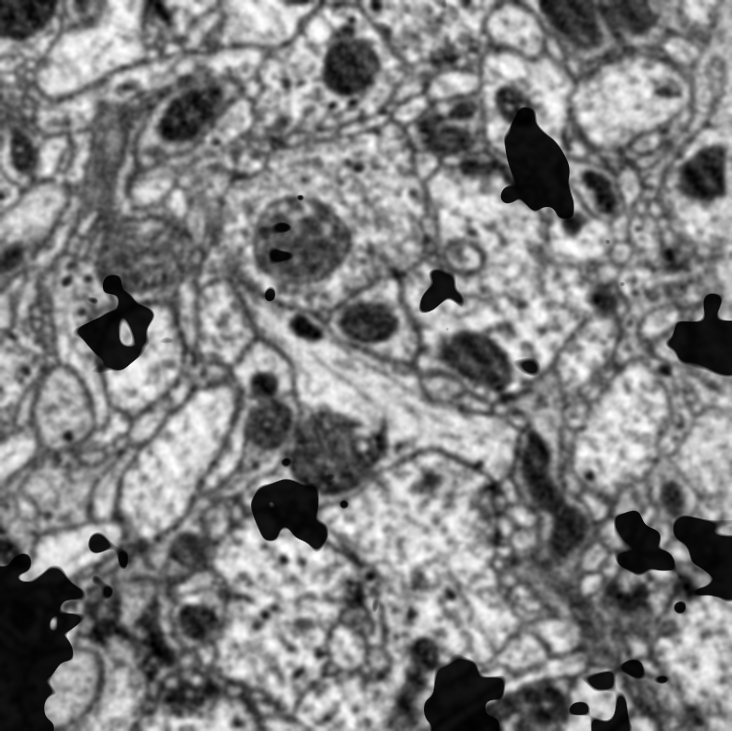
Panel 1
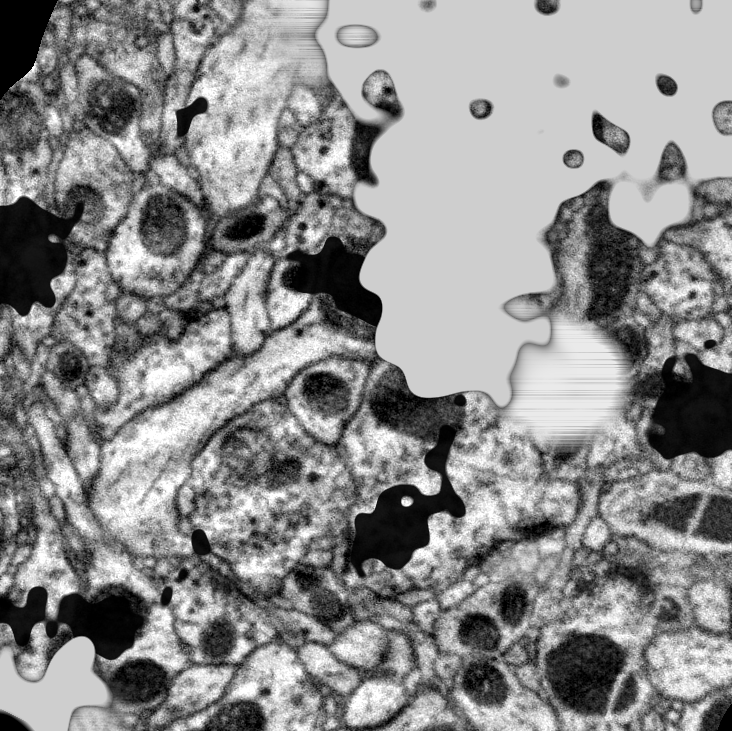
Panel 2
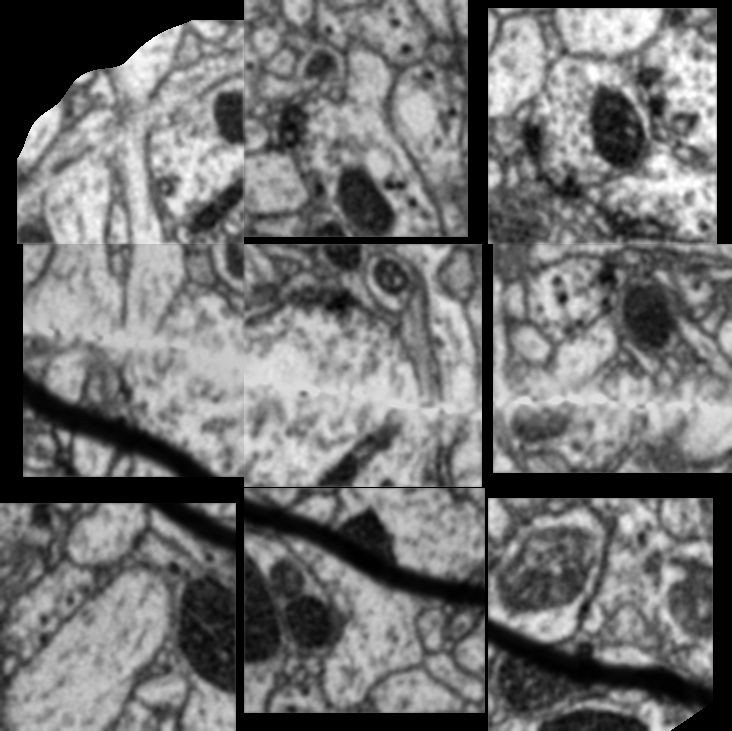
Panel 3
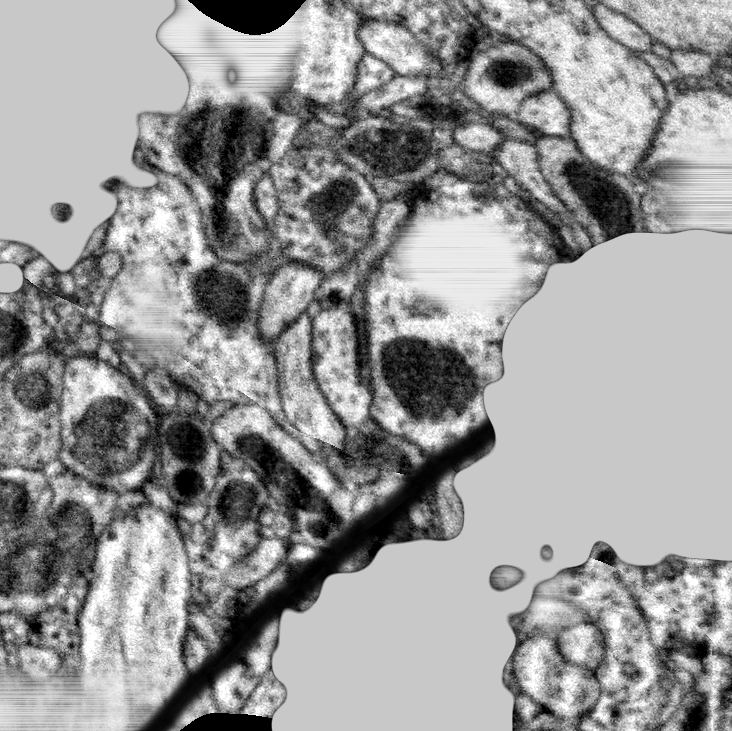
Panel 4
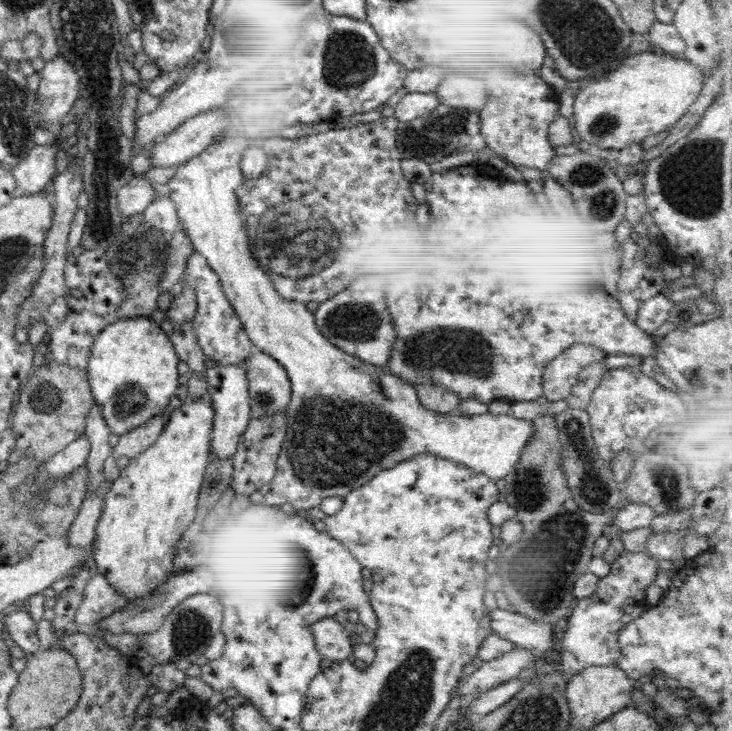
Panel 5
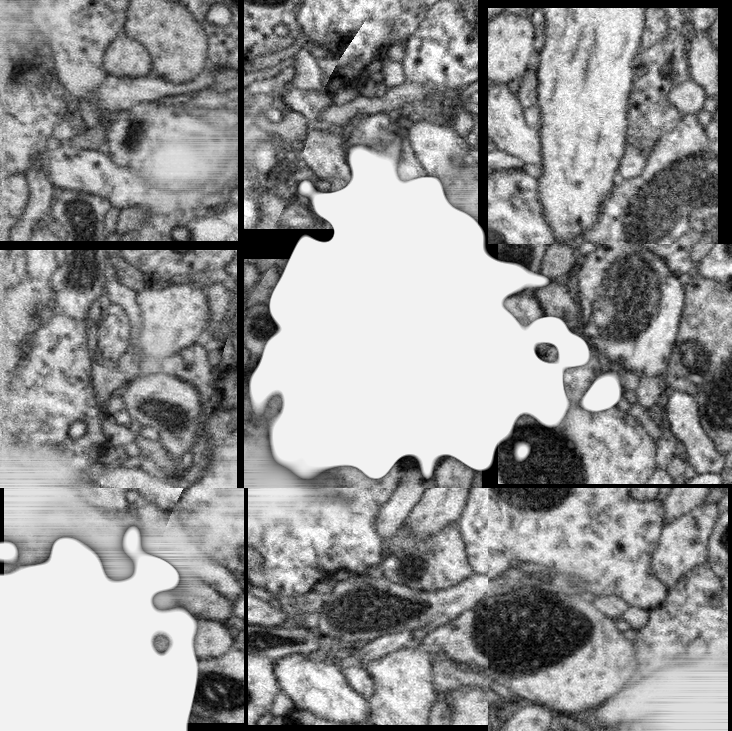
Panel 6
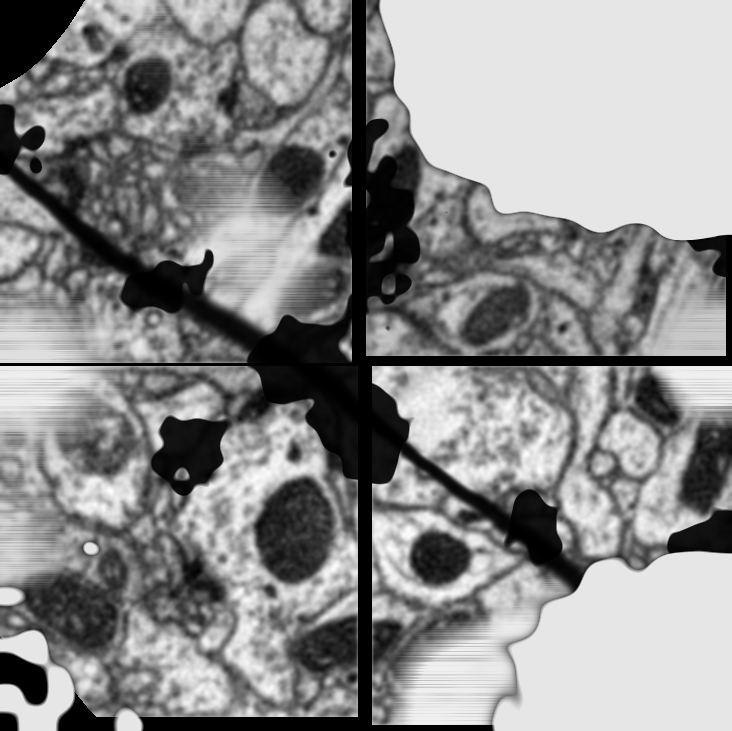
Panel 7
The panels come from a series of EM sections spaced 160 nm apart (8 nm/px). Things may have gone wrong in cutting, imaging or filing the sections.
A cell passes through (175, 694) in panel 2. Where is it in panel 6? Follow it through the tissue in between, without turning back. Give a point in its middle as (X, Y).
(322, 688)

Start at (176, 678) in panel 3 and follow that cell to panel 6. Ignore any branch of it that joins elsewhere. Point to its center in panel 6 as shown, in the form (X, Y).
(527, 727)

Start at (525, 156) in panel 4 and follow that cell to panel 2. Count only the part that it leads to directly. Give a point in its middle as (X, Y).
(362, 645)

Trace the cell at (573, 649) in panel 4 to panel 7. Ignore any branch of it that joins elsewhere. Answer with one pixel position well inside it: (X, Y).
(323, 7)

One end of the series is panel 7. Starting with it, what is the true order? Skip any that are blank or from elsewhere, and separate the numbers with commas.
7, 3, 6, 4, 2, 5, 1

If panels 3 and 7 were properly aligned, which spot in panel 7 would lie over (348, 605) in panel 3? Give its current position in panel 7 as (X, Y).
(312, 615)

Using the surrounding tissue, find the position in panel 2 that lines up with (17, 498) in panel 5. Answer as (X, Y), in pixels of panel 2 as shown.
(105, 100)

